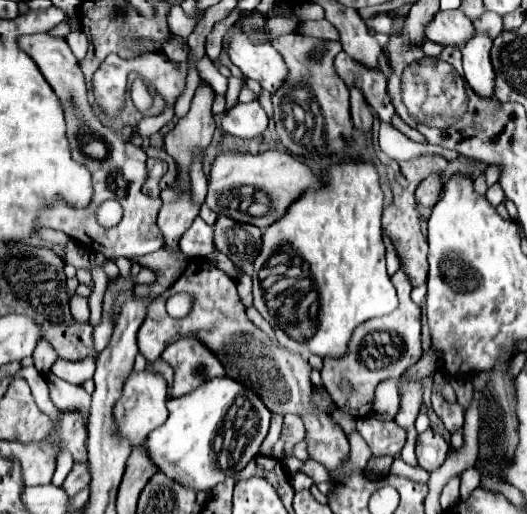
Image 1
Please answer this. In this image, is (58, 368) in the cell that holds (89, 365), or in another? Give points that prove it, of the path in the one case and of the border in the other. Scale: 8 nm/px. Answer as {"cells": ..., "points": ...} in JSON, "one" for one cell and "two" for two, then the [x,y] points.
{"cells":"one","points":[[74,370]]}

